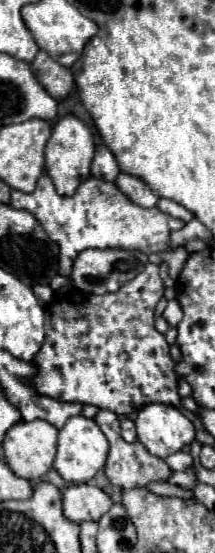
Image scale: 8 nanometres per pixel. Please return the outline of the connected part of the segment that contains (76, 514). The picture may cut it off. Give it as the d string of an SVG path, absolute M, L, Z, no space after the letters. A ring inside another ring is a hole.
M88 483L70 485L62 493L62 501L64 501L64 517L74 523L92 519L96 521L112 507L112 499L100 487Z

